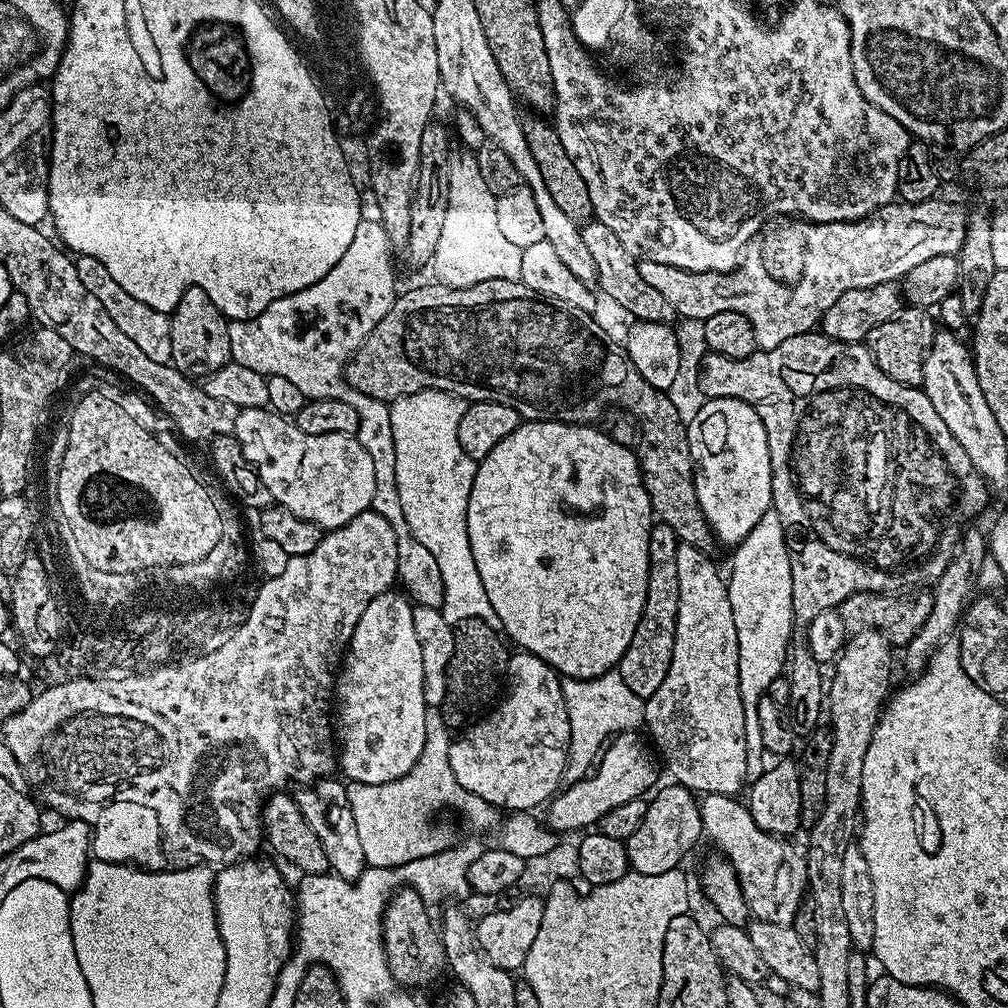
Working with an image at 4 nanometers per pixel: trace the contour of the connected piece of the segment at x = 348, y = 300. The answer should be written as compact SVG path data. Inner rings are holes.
M360 221L354 230L350 250L320 280L306 290L298 290L278 302L270 302L262 314L249 320L229 320L231 363L241 364L249 370L258 370L263 376L281 376L294 382L309 400L338 398L350 402L358 410L359 428L354 435L374 462L376 489L371 511L382 514L398 538L398 566L396 575L403 589L417 605L439 608L444 601L442 574L434 554L412 536L410 526L402 514L402 501L394 474L394 426L390 426L390 407L383 400L369 400L351 388L344 379L348 360L362 346L364 339L386 318L390 306L396 301L398 287L392 273L392 256L386 230L380 221Z

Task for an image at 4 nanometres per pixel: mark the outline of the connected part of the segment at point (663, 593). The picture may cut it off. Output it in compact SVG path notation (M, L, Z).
M656 522L650 530L650 550L648 551L648 581L646 582L646 606L642 606L642 618L638 618L638 630L626 646L618 665L618 678L638 694L638 698L648 700L662 686L666 670L674 654L676 623L678 622L678 546L680 540L670 530L670 526Z

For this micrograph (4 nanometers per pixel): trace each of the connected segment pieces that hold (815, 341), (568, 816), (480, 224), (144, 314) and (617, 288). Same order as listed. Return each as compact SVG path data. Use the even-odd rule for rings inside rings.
M813 330L798 334L794 338L786 338L782 346L758 350L752 356L741 360L726 358L717 352L705 351L703 355L704 357L700 360L700 369L696 372L696 384L700 387L701 397L734 398L746 402L758 414L758 418L762 418L762 426L766 426L766 442L770 446L770 466L772 467L772 508L778 514L784 531L792 575L792 618L795 624L790 645L790 667L796 671L796 678L800 678L800 720L792 722L792 726L798 726L795 735L804 738L821 723L822 713L826 708L826 676L824 680L823 674L820 673L823 672L822 666L816 661L814 654L810 654L808 645L808 624L814 622L814 614L822 614L822 610L831 608L839 609L840 603L847 596L856 596L859 592L884 594L895 590L915 589L916 578L913 582L908 574L920 566L930 566L930 560L934 558L934 554L938 550L944 550L942 548L944 536L946 536L946 542L962 538L962 529L970 522L967 520L978 515L987 506L990 488L974 466L974 462L970 462L966 450L958 446L958 438L950 434L950 429L946 426L946 422L942 422L938 410L934 410L923 387L911 388L902 382L894 382L894 378L882 374L882 370L876 365L874 358L868 353L863 343L838 342L834 338L825 336L819 330Z
M633 730L621 732L620 735L612 737L591 774L585 776L577 784L569 784L563 790L557 791L546 805L547 827L551 831L563 834L563 832L577 831L576 833L579 833L581 830L591 829L599 825L601 818L610 810L614 810L614 806L622 806L631 800L641 799L657 787L657 757L649 741L643 735L640 737L640 734L639 731Z
M453 151L448 157L448 205L440 239L440 269L435 279L449 286L474 286L487 280L519 280L523 249L514 246L498 226L497 193L486 186L476 152Z
M76 256L75 262L78 279L82 282L82 286L86 286L86 290L90 294L94 294L94 298L98 298L98 302L102 302L102 307L105 308L106 314L110 314L110 318L114 318L118 330L122 330L122 334L126 334L126 338L130 338L130 342L134 342L138 346L138 350L142 350L142 354L146 354L146 358L159 364L172 364L169 313L154 310L150 306L146 306L146 302L138 302L138 298L126 294L126 290L122 290L122 286L118 286L118 282L114 282L113 276L106 271L106 266L102 266L102 262L98 262L98 258Z
M588 222L580 228L582 242L586 242L586 250L590 253L590 258L594 258L594 270L596 271L595 283L600 284L600 288L617 304L620 308L625 308L636 320L646 322L658 322L659 324L672 324L677 319L676 311L658 294L658 290L653 290L646 286L642 279L642 274L638 274L638 261L635 256L618 242L614 230L610 226L599 222Z

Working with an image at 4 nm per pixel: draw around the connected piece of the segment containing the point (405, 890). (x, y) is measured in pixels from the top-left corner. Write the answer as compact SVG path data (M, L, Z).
M404 886L389 899L384 909L384 953L388 969L397 985L408 988L420 988L431 980L436 980L446 968L444 947L440 941L434 916L431 916L429 905L411 888Z

